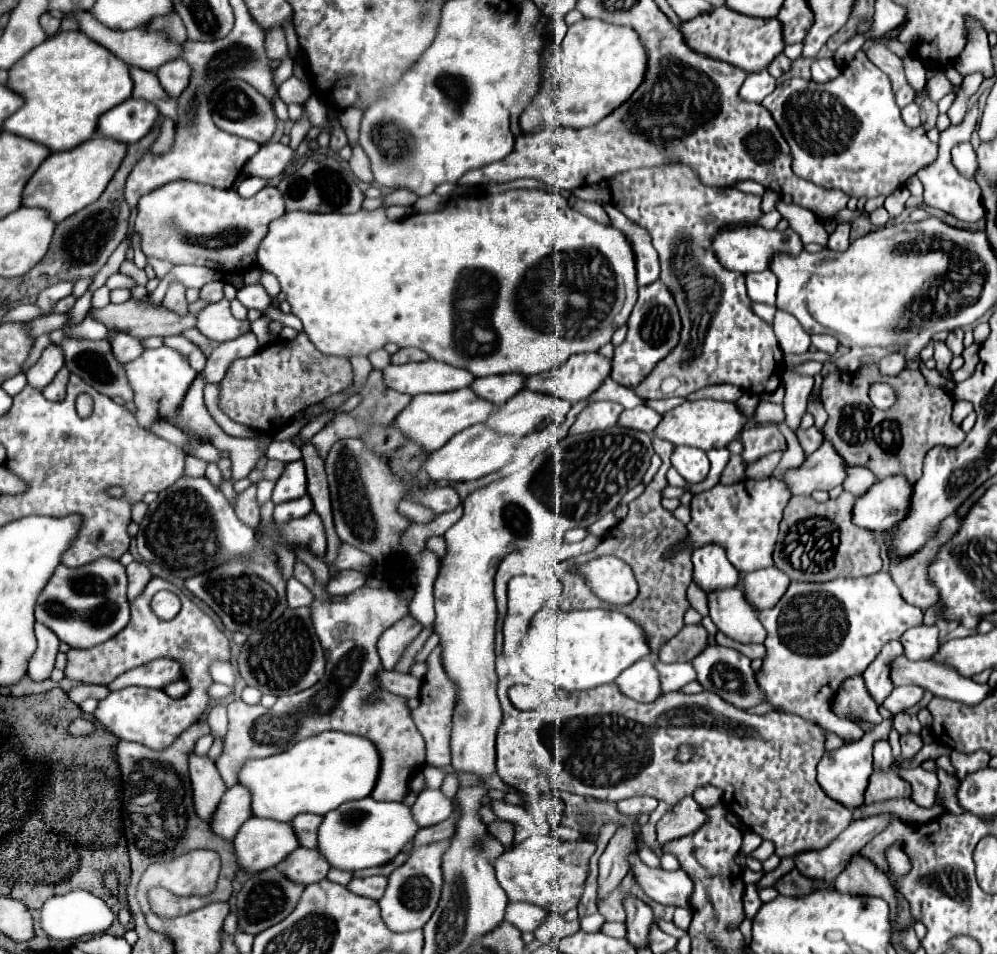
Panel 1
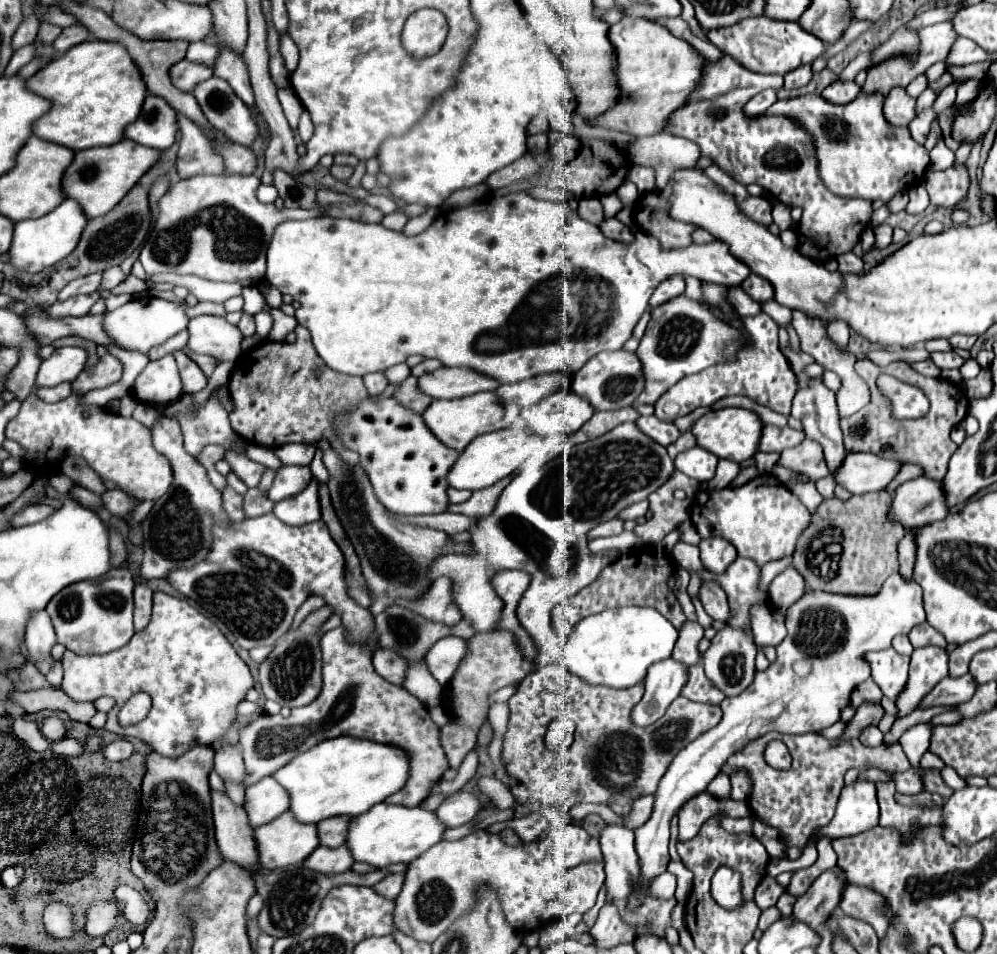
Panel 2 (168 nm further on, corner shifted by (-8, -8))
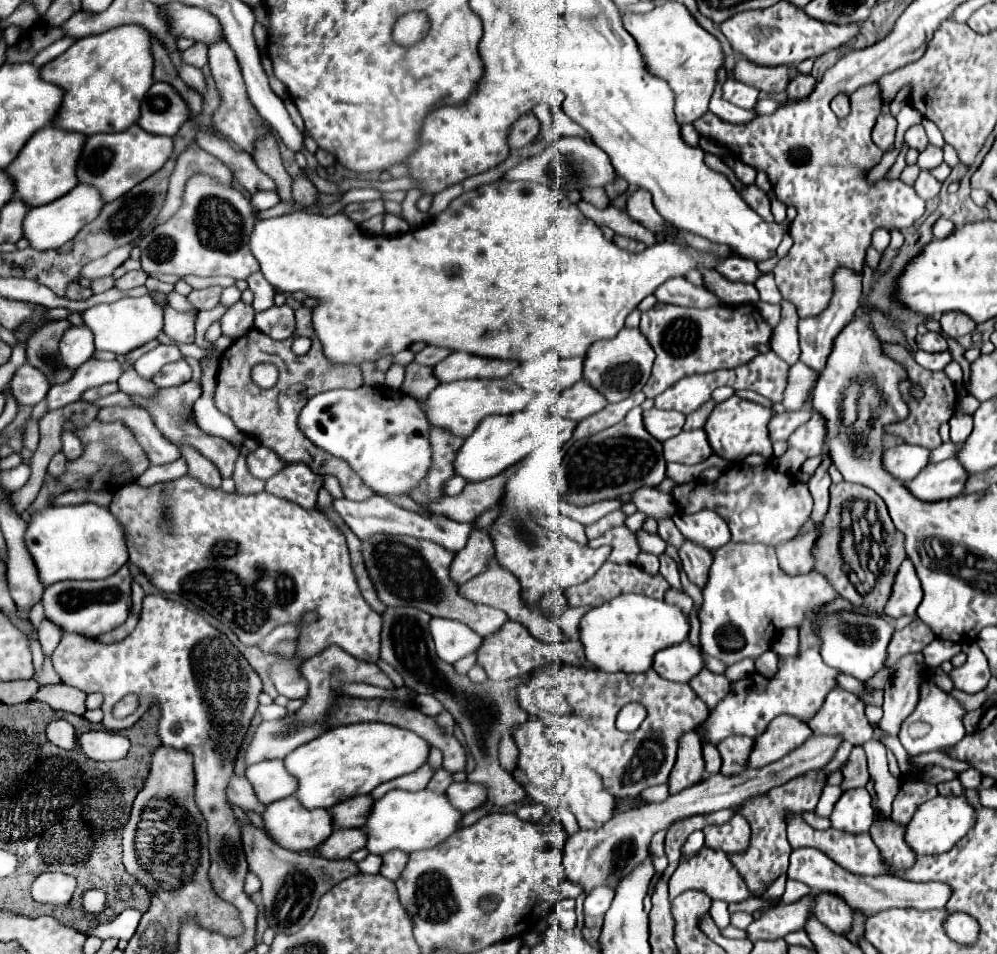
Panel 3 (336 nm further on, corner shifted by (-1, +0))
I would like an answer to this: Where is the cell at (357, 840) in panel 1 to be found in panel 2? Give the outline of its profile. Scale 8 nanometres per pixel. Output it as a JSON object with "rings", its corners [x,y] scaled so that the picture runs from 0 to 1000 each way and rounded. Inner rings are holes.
{"rings":[[[383,841],[371,847],[367,853],[351,860],[347,870],[347,887],[355,904],[365,904],[375,910],[387,910],[399,904],[413,904],[431,887],[441,883],[445,870],[447,868],[439,862],[435,851],[429,851],[421,845],[407,847]]]}

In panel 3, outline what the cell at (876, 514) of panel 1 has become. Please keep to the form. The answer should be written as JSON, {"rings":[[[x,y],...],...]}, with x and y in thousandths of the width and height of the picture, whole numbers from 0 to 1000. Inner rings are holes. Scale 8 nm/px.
{"rings":[[[960,480],[930,488],[918,503],[910,509],[912,514],[928,526],[940,526],[958,522],[968,514],[972,497],[966,493],[966,486]]]}

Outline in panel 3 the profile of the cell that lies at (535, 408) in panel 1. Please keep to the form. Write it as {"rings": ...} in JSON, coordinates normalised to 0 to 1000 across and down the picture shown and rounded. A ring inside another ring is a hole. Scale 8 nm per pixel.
{"rings":[[[581,398],[579,403],[561,413],[561,423],[557,421],[557,428],[563,428],[565,438],[583,442],[585,438],[605,430],[605,426],[609,423],[609,417],[605,417],[601,409],[593,407],[593,403],[587,398]]]}

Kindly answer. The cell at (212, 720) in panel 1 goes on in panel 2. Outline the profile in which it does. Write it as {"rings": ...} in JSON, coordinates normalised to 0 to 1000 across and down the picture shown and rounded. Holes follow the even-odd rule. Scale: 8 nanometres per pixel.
{"rings":[[[223,778],[217,784],[217,795],[215,795],[215,807],[221,811],[221,816],[231,816],[235,820],[243,820],[245,816],[245,799],[239,782],[231,778]]]}

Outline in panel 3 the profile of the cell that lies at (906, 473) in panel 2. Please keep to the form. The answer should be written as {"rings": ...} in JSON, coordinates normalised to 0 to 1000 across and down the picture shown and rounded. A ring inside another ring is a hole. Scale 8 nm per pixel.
{"rings":[[[946,463],[942,470],[938,470],[938,472],[934,474],[934,482],[936,482],[936,484],[944,484],[944,482],[950,482],[950,480],[956,480],[956,478],[960,476],[960,472],[962,472],[960,465],[956,465],[956,463]]]}

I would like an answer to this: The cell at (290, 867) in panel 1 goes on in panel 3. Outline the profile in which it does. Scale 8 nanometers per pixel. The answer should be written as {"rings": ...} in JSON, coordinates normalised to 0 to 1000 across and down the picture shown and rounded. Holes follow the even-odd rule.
{"rings":[[[364,868],[356,870],[336,870],[322,887],[320,893],[322,897],[330,901],[344,901],[350,899],[356,891],[366,889],[368,874],[364,874]]]}

